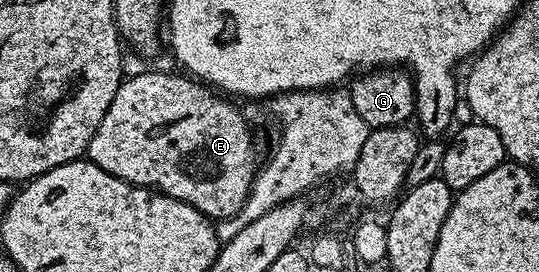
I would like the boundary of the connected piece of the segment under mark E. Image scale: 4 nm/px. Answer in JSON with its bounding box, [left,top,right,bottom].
[86,68,257,220]

